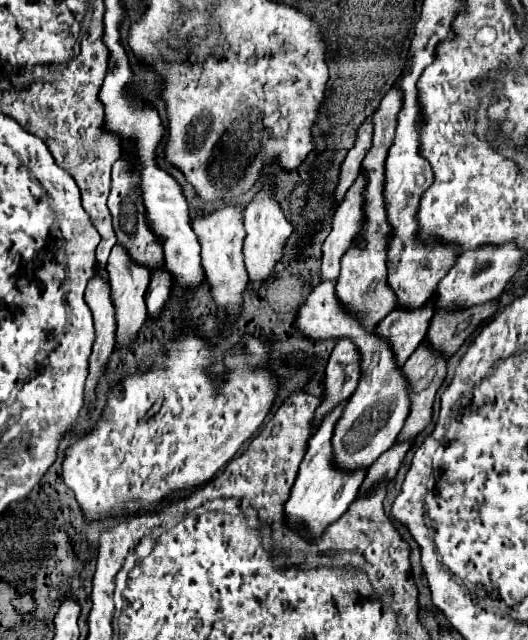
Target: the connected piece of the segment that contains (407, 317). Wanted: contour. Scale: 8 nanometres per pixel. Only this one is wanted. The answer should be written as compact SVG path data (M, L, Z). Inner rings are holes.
M425 302L417 310L395 308L377 324L375 332L391 340L391 348L395 348L395 360L399 360L399 366L403 366L405 360L411 356L411 352L415 352L415 348L421 344L429 328L431 316L433 316L433 304Z

